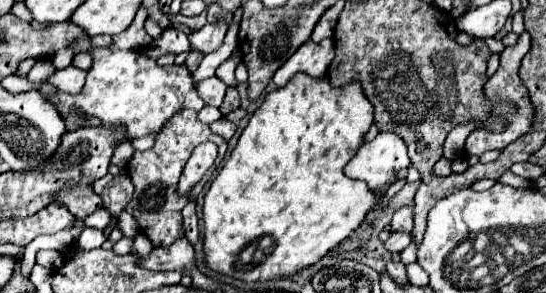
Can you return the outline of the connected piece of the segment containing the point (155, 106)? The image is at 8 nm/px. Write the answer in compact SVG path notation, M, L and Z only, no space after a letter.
M84 35L68 45L68 49L76 53L88 51L92 53L92 71L88 71L88 79L84 89L78 95L68 95L56 91L48 97L48 101L58 109L60 117L68 117L68 113L76 113L82 119L98 117L102 125L124 125L130 139L144 137L148 133L160 133L164 121L172 117L172 113L184 109L200 111L204 101L198 91L192 87L192 75L186 65L168 65L160 67L156 61L146 57L146 49L130 49L130 51L112 51L106 47L96 47Z

